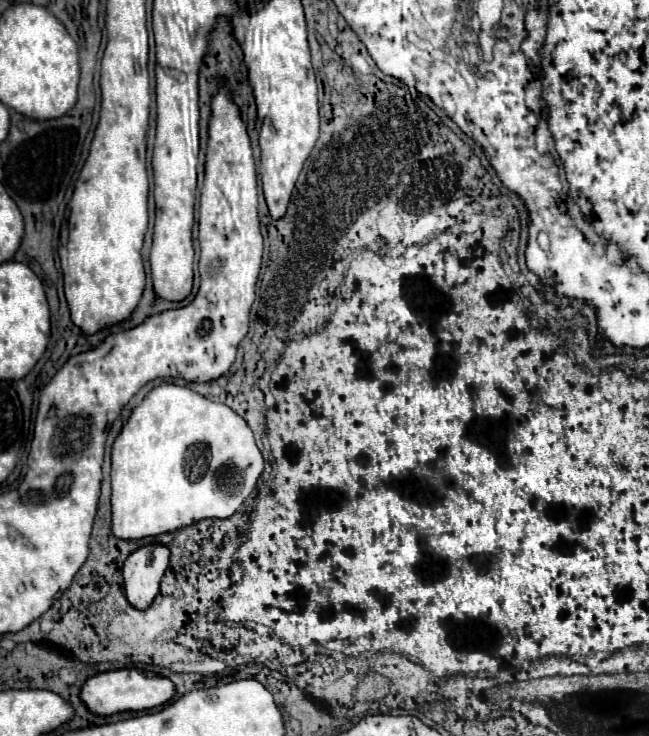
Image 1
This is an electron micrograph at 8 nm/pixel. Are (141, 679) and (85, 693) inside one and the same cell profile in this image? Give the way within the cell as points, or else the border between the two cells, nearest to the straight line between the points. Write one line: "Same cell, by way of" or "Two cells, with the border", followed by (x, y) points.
Same cell, by way of (113, 686)

